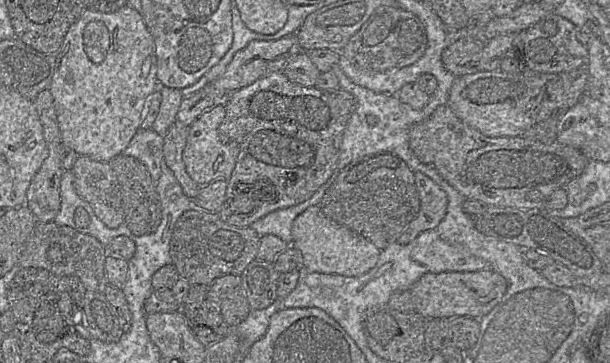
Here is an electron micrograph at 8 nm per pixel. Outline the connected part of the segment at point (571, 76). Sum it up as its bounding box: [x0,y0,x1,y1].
[447,64,588,137]

